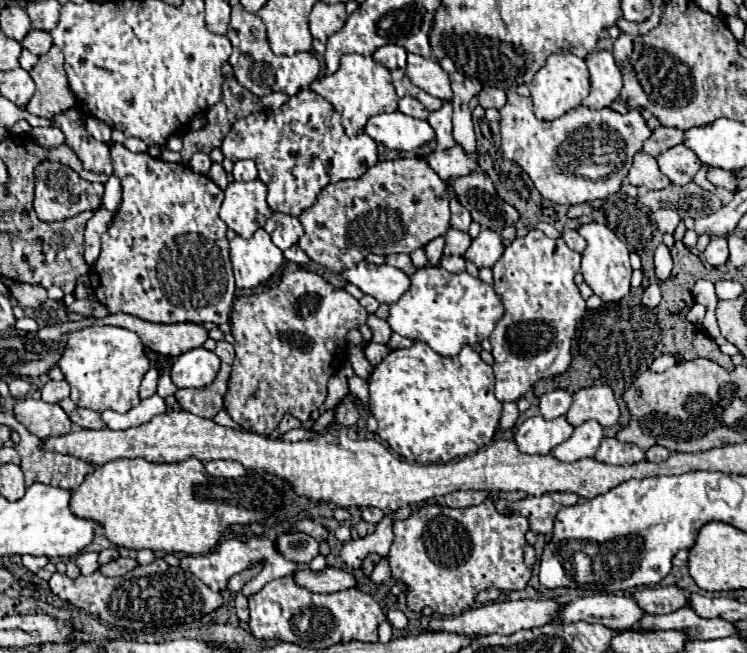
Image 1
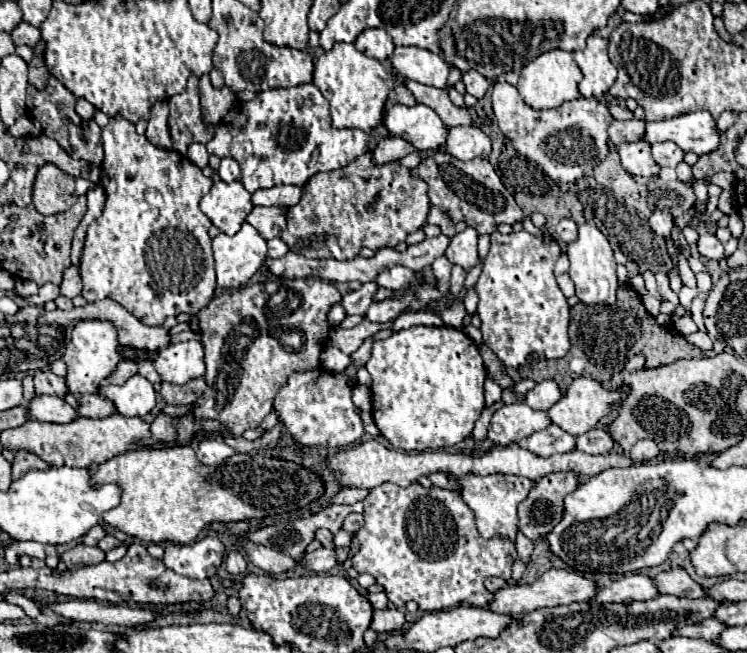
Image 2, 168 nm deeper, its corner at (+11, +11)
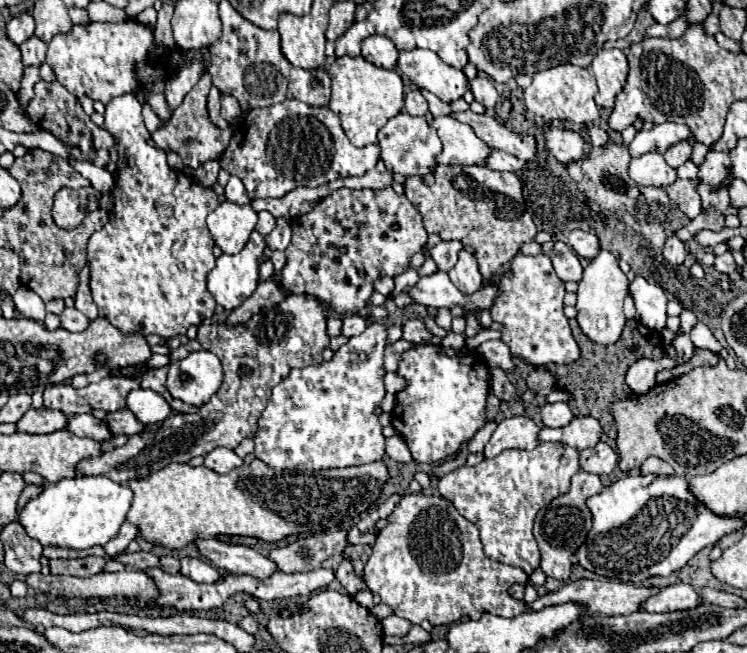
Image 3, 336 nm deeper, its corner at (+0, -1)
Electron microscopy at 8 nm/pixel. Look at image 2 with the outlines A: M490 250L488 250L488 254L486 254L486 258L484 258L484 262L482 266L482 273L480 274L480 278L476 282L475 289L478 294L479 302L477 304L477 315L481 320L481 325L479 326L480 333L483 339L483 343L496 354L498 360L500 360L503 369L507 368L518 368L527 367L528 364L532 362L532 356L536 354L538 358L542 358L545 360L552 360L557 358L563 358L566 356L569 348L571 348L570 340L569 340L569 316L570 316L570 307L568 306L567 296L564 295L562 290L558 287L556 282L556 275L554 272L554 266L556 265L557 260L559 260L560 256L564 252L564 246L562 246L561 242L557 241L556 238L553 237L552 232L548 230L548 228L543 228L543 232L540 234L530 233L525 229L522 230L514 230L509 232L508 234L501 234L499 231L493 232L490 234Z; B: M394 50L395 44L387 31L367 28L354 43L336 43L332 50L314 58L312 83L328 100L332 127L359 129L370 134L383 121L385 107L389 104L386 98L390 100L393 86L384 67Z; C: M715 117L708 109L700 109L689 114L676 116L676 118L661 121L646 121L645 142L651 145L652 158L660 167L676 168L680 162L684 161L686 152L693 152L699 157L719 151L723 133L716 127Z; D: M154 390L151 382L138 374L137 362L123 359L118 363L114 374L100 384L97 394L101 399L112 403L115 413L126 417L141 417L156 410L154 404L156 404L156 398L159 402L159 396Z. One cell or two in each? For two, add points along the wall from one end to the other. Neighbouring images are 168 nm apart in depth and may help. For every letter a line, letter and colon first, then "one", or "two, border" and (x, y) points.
A: one
B: two, border (353, 43), (360, 51), (384, 63)
C: two, border (650, 144), (655, 141), (670, 140), (684, 153)
D: two, border (137, 374), (134, 374), (123, 384), (109, 384), (100, 387)

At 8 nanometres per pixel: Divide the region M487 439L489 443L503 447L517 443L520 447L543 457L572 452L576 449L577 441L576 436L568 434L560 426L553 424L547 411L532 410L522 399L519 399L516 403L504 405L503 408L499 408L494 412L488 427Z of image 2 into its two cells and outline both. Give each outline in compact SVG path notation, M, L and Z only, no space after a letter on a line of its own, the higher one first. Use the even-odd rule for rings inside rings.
M519 399L518 402L504 405L492 415L488 427L489 443L510 446L520 440L548 428L552 424L547 411L532 410Z
M550 424L548 428L534 432L530 436L520 440L520 447L538 454L538 456L553 456L553 454L572 452L576 449L577 437L568 434L556 424Z

